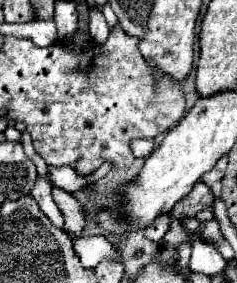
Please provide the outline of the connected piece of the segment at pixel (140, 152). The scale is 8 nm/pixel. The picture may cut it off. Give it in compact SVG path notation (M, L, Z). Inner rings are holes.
M149 139L149 141L133 141L133 153L135 153L135 157L147 157L151 151L155 149L155 141L153 139Z

